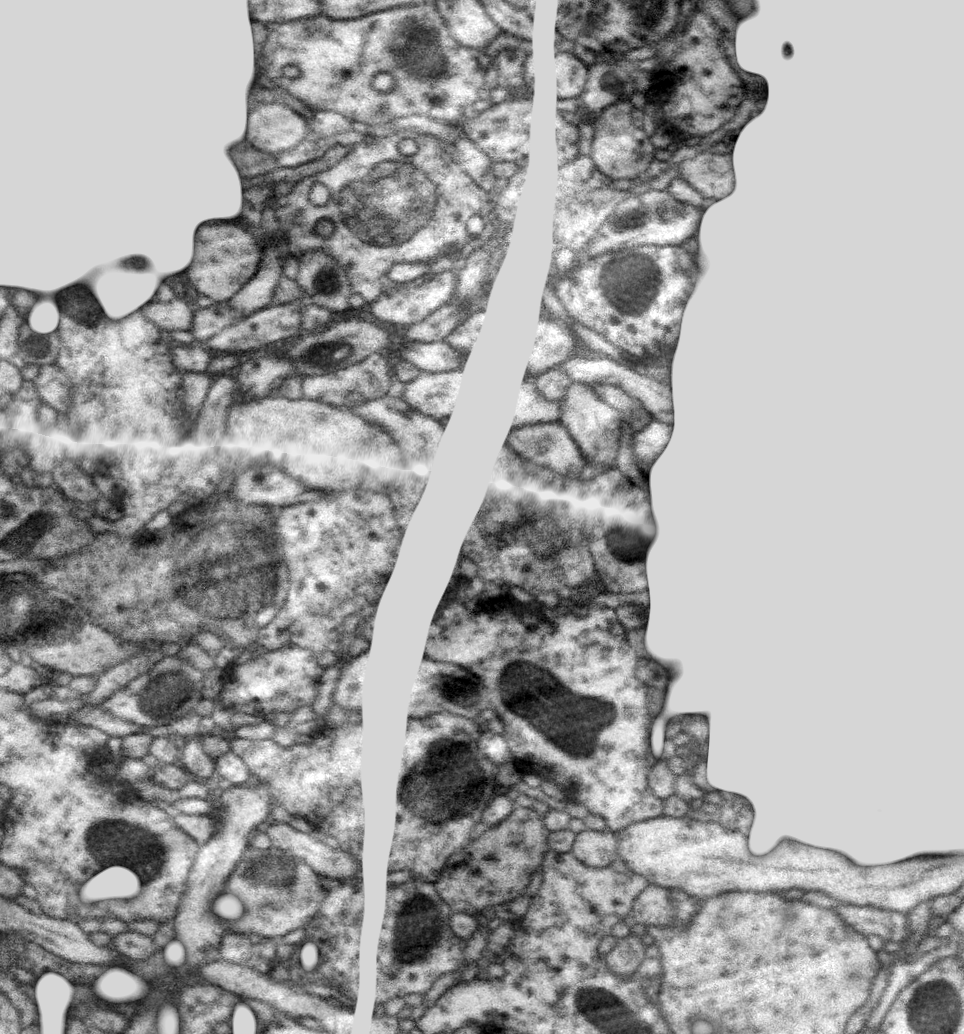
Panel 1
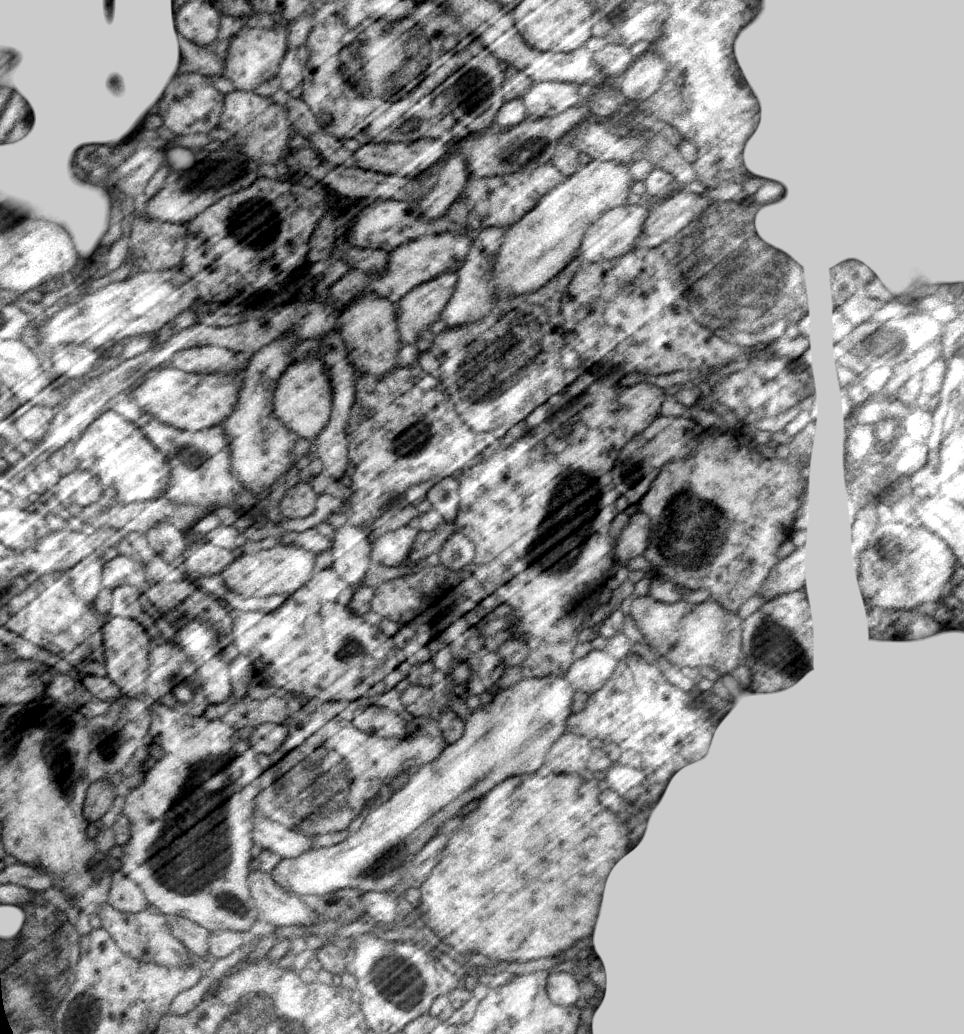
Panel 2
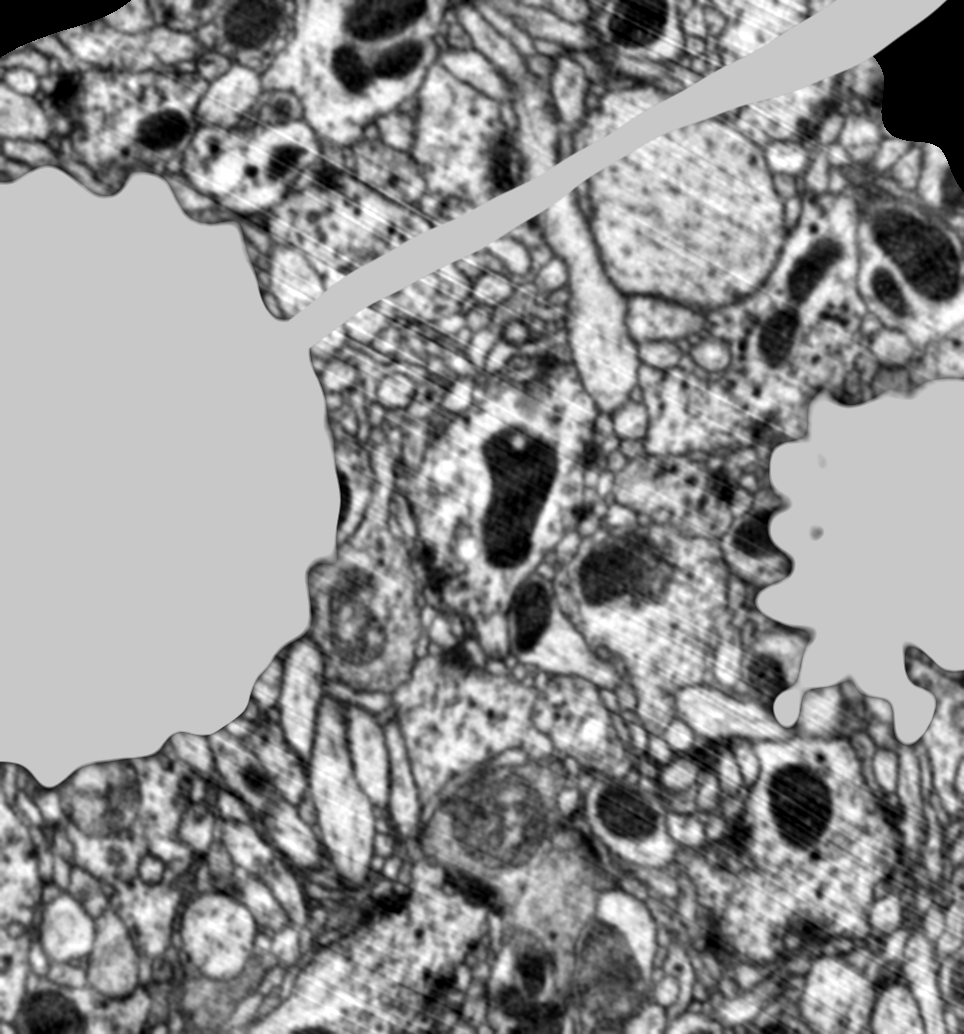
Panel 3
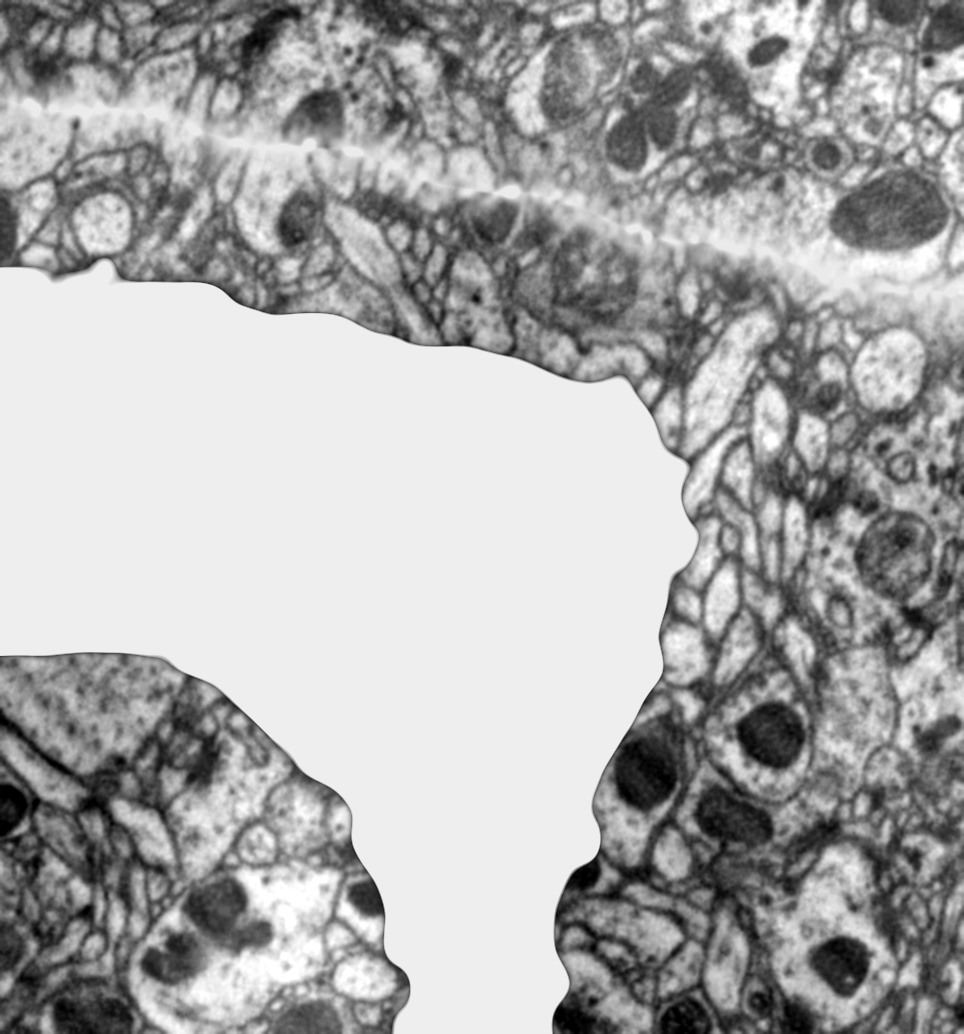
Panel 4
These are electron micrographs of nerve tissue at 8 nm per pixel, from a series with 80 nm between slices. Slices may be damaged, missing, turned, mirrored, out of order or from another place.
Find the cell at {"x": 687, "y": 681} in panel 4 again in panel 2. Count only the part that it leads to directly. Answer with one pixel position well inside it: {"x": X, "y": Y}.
{"x": 367, "y": 328}

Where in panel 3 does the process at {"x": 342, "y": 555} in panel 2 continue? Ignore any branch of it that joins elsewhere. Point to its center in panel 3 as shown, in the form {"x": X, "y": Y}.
{"x": 336, "y": 376}

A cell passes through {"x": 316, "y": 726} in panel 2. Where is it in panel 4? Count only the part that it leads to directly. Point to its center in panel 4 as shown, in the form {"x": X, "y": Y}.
{"x": 228, "y": 792}

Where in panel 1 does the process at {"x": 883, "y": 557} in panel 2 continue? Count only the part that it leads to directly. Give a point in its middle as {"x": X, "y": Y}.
{"x": 274, "y": 890}

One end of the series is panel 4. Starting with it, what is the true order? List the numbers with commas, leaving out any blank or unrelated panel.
4, 3, 1, 2

